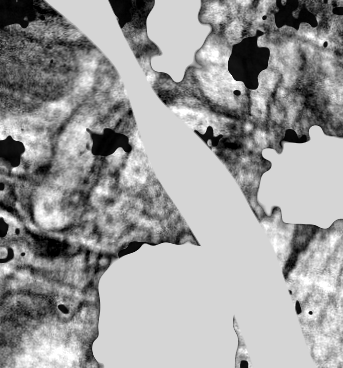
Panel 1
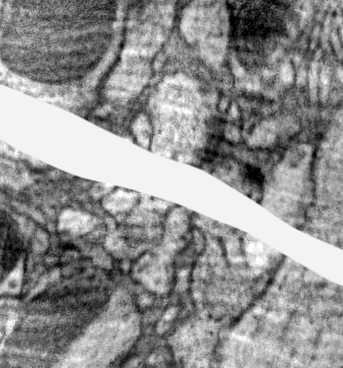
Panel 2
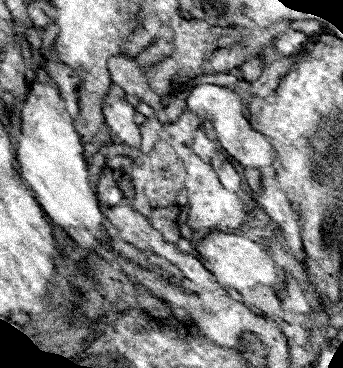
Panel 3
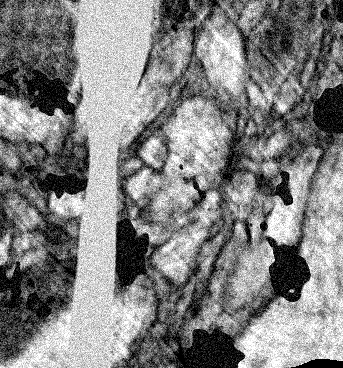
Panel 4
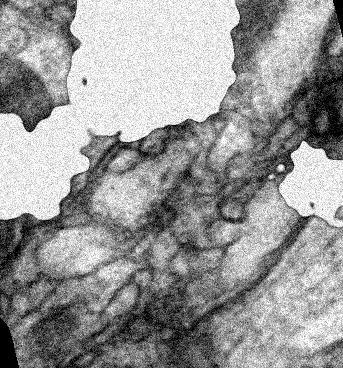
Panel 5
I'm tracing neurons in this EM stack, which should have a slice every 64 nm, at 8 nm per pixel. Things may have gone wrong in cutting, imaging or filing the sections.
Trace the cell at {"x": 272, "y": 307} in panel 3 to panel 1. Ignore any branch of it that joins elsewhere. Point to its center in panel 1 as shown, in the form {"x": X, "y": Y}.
{"x": 235, "y": 30}

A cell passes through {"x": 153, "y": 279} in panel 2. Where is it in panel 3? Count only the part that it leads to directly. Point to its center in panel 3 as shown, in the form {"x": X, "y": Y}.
{"x": 118, "y": 114}

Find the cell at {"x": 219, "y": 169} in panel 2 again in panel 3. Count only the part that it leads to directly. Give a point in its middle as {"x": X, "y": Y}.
{"x": 158, "y": 176}

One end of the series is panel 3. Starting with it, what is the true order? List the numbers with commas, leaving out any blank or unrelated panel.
3, 1, 5, 4, 2

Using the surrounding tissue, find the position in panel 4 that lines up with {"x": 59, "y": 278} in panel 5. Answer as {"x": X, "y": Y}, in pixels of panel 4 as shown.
{"x": 243, "y": 47}

